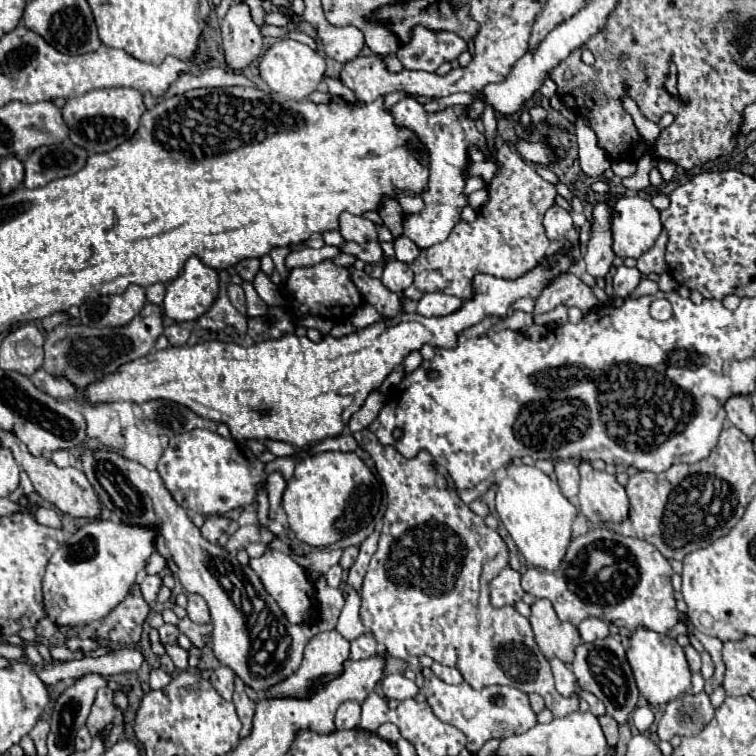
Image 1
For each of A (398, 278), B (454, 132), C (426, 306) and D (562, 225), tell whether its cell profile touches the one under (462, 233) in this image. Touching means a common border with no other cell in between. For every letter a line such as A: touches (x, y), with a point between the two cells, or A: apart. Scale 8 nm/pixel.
A: touches (413, 278)
B: touches (444, 239)
C: touches (444, 294)
D: touches (543, 224)

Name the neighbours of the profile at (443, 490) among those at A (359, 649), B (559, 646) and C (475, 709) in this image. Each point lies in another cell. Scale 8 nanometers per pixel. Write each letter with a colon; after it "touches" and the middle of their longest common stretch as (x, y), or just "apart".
A: touches (374, 638)
B: touches (536, 641)
C: touches (495, 684)

